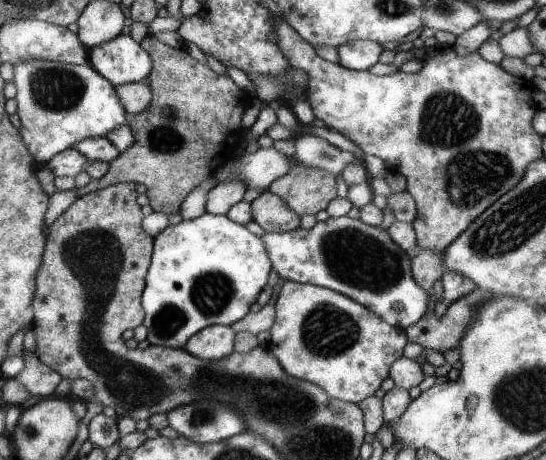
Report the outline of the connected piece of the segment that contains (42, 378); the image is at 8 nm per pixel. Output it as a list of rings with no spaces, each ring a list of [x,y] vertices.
[[[29,352],[23,358],[26,365],[24,370],[16,376],[17,380],[29,388],[31,396],[54,397],[59,386],[66,379],[51,366],[42,362],[36,352]]]

